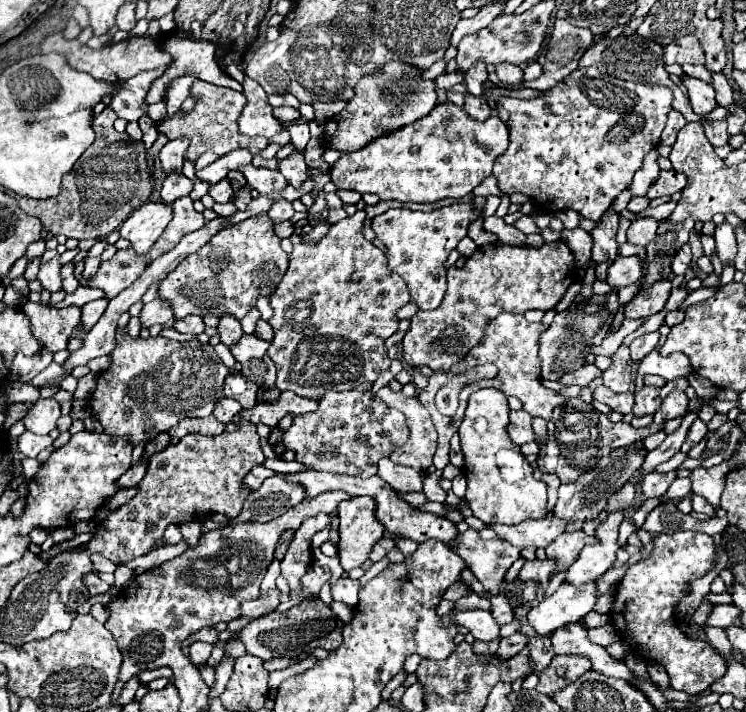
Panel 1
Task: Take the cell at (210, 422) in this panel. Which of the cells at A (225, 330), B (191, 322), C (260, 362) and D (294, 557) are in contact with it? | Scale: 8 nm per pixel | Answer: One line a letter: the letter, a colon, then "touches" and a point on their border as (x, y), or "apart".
A: apart
B: apart
C: apart
D: apart

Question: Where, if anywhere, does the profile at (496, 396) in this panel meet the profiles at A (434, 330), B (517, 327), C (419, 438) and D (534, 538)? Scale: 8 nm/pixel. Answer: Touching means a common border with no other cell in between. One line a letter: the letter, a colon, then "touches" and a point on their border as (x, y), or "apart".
A: apart
B: touches (480, 389)
C: apart
D: touches (521, 521)

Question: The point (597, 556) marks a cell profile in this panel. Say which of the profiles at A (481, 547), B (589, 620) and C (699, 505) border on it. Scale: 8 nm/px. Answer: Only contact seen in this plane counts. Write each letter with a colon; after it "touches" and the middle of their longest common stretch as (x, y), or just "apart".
A: apart
B: apart
C: apart

